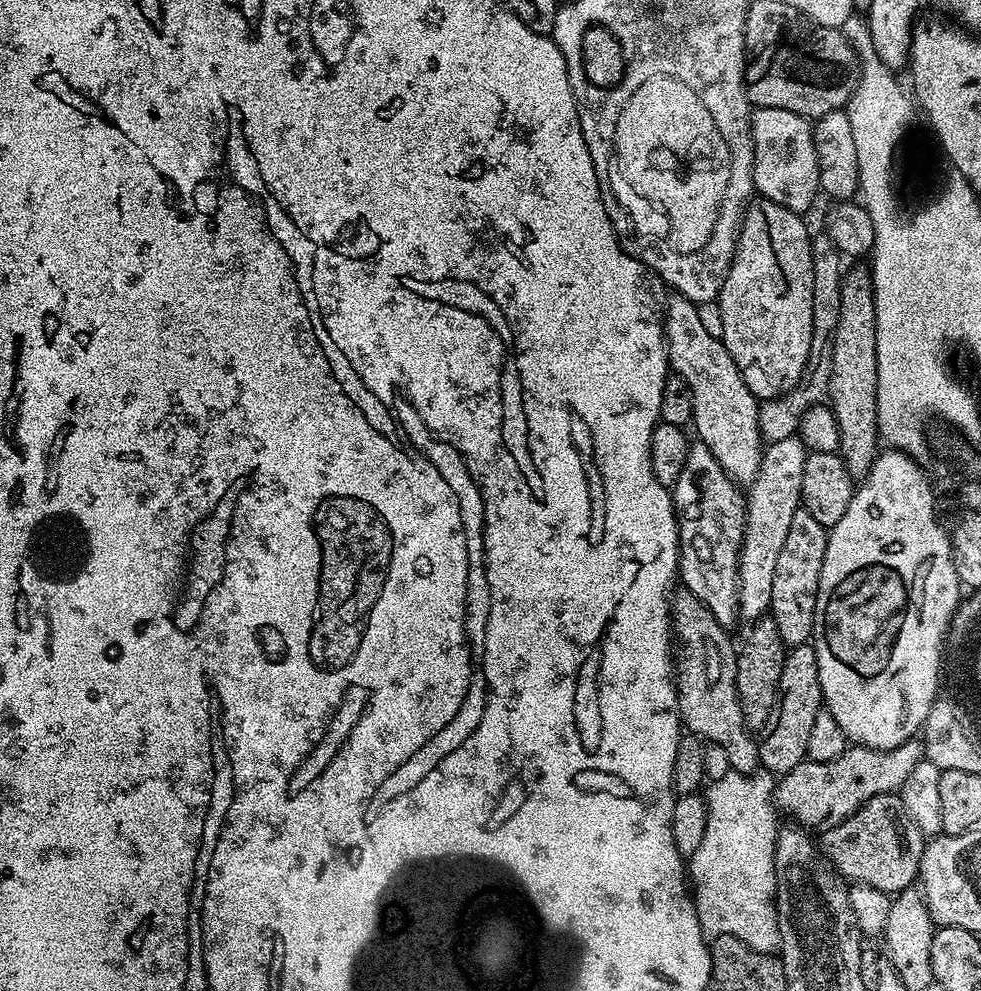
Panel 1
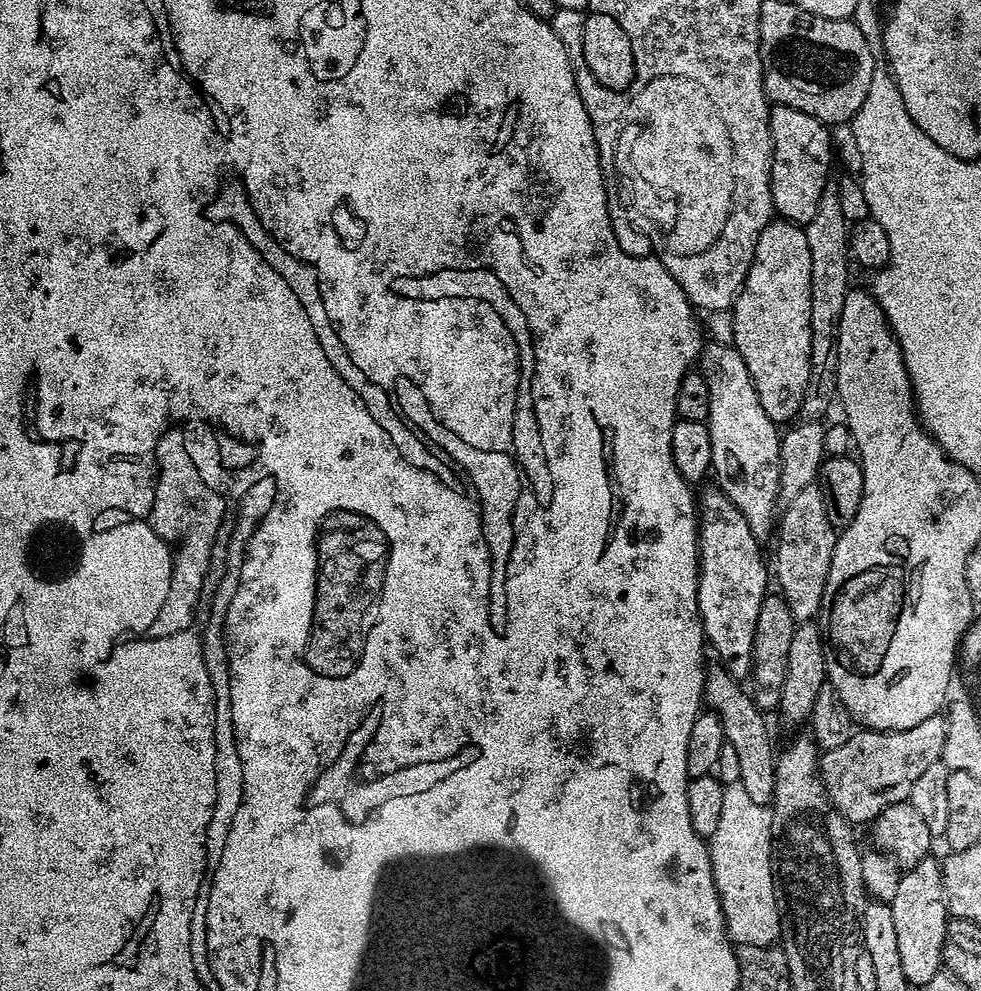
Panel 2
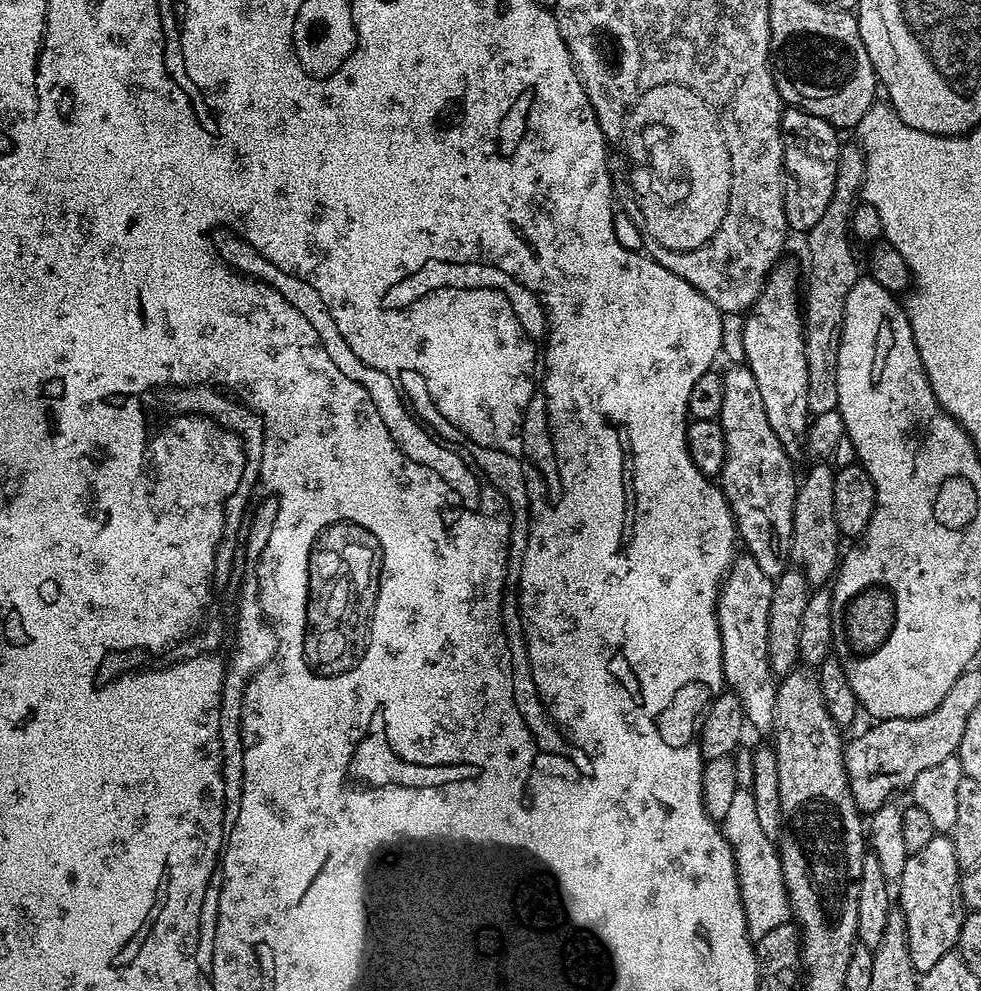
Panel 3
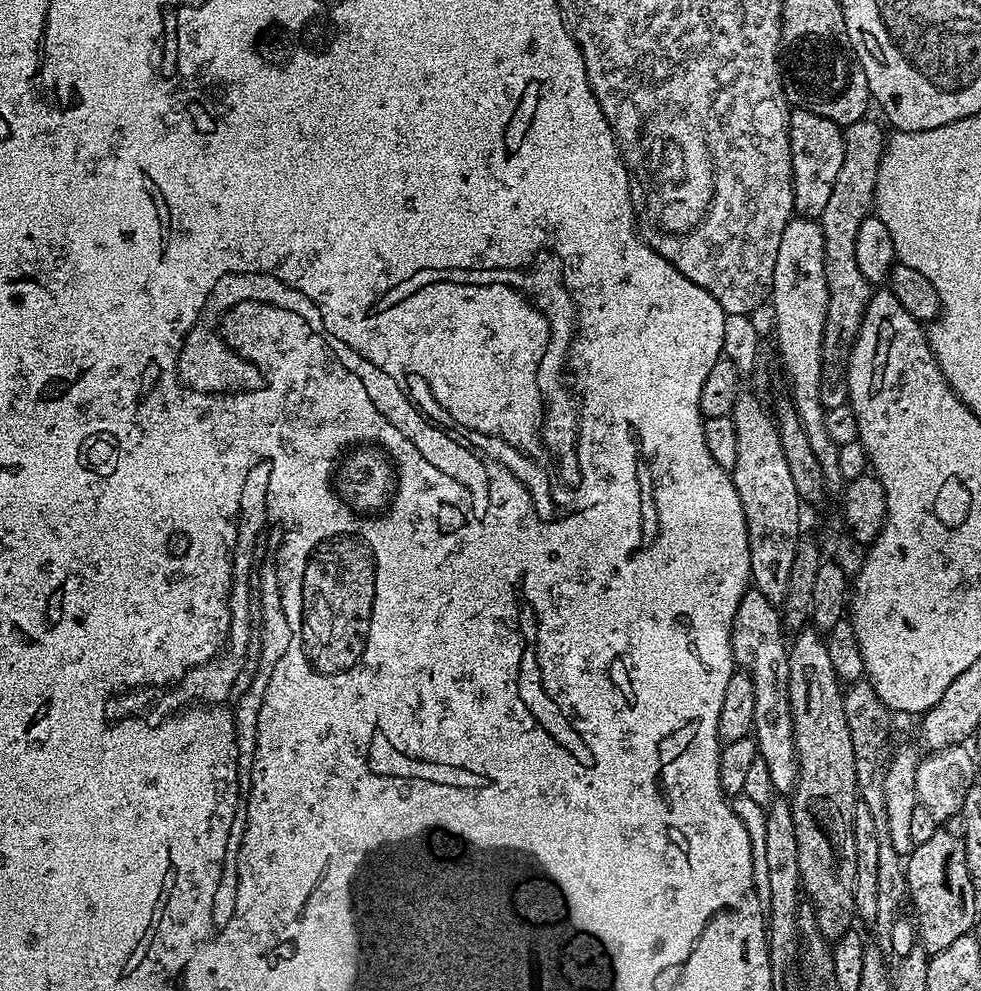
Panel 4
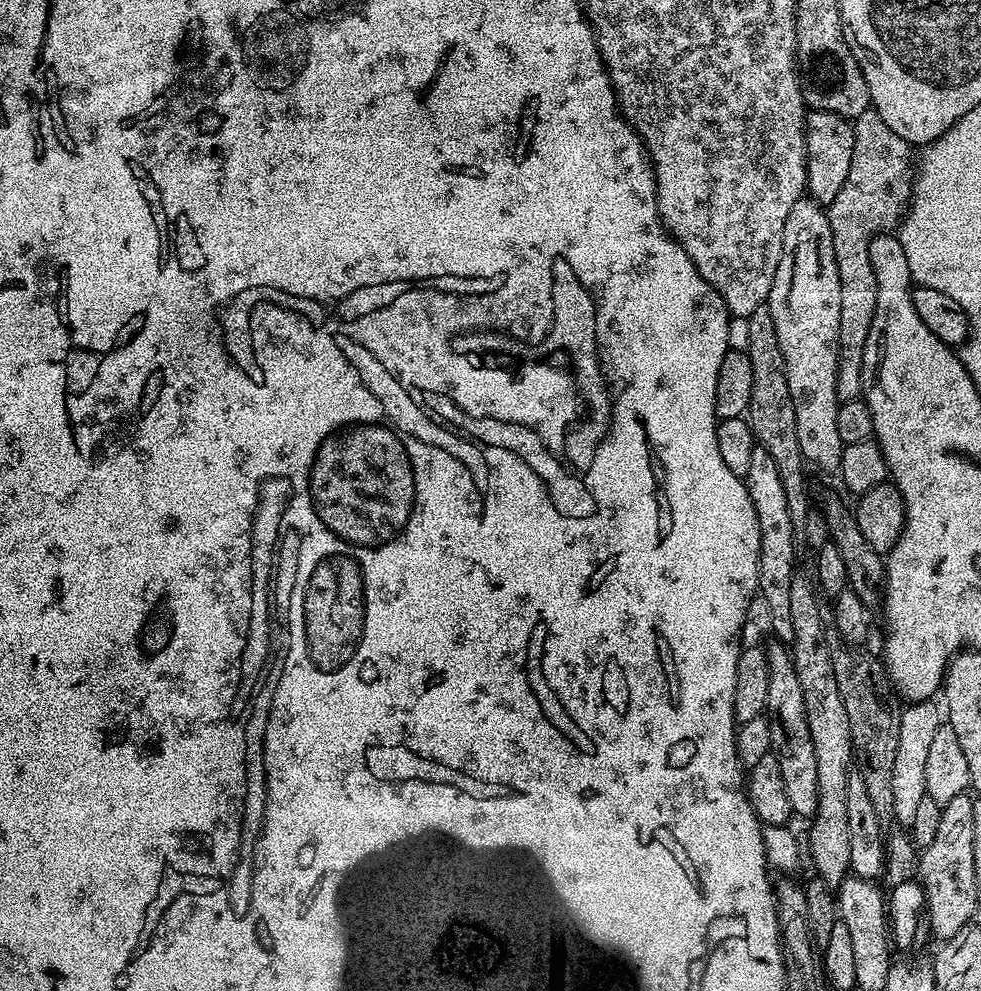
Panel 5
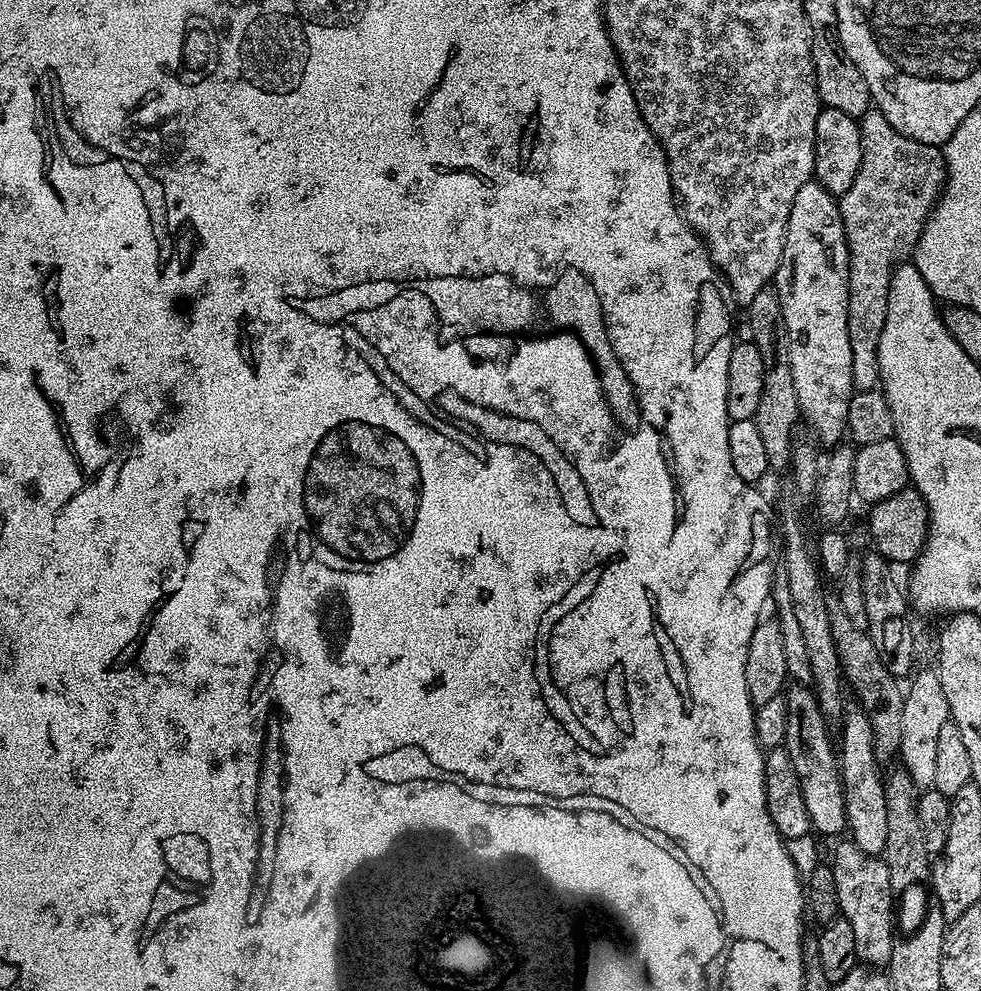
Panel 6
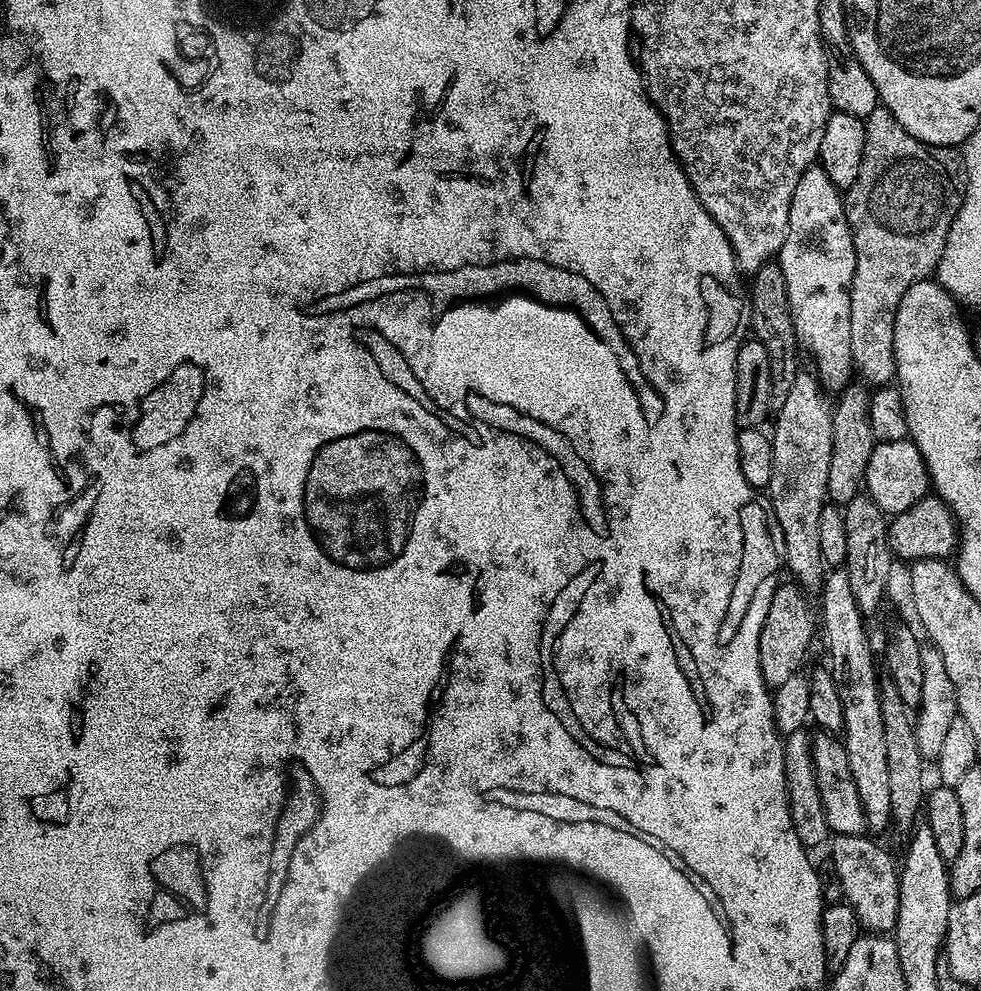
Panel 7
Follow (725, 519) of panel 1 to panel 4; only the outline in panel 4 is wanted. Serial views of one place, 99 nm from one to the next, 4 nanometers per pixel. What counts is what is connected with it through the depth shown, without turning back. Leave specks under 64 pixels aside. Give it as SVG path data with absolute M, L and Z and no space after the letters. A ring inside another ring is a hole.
M749 590L744 593L742 602L738 602L738 610L732 623L732 658L743 671L747 672L750 682L754 682L754 722L752 732L756 741L756 751L766 762L770 770L770 779L774 781L777 794L791 794L796 788L800 767L796 753L796 735L794 734L794 718L790 710L790 670L788 669L788 650L786 629L782 623L782 612L779 607L770 602L760 592Z

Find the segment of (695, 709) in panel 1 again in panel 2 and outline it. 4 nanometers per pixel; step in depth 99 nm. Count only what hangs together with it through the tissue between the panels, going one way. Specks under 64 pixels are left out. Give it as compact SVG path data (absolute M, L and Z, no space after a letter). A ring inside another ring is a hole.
M719 666L709 667L704 673L703 703L716 713L716 717L722 722L727 747L730 752L732 748L733 754L736 755L736 764L740 767L738 783L742 786L742 790L746 790L746 795L754 802L771 805L774 782L776 781L776 756L774 755L774 748L772 752L772 740L768 737L768 724L764 721L765 713L756 707L751 695L745 689L743 692L740 688L743 688L741 681L734 679L724 668Z

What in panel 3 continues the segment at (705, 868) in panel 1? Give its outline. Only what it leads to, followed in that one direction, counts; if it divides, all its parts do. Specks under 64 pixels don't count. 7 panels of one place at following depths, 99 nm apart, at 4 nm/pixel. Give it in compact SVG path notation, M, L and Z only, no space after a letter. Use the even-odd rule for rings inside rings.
M736 791L726 818L722 822L722 831L728 843L732 845L748 934L753 941L758 941L762 938L762 934L770 934L770 930L789 923L792 907L788 901L780 853L773 839L762 831L762 825L758 823L758 813L754 807L751 791Z

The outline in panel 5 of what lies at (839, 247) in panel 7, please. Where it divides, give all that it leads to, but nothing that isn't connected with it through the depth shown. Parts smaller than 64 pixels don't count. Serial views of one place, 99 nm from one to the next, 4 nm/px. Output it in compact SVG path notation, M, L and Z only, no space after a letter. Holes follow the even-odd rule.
M801 198L794 202L794 210L790 210L790 218L786 218L786 226L782 230L782 258L778 262L778 270L774 274L774 282L770 286L767 308L770 318L774 318L774 330L778 330L778 346L782 346L782 358L786 362L786 382L790 382L790 402L794 402L794 422L798 425L798 446L802 450L805 461L816 468L825 468L826 471L835 473L842 462L844 443L838 435L838 410L842 401L838 398L838 321L842 315L842 282L838 282L838 262L834 262L834 234L830 234L828 213L821 205L811 198Z

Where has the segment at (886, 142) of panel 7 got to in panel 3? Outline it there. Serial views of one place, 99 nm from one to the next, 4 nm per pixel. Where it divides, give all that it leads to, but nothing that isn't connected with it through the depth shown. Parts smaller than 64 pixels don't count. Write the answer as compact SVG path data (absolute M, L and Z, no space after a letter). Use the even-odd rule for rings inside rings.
M841 143L838 154L838 174L834 182L834 194L830 197L830 206L826 214L806 234L808 240L808 268L812 273L806 276L806 301L803 303L804 345L808 363L808 411L812 416L834 412L838 409L838 342L842 338L842 322L846 318L846 298L858 278L856 256L852 253L853 237L850 235L850 217L858 203L864 186L864 152L859 143Z

